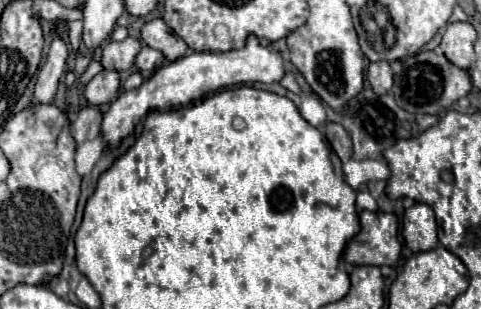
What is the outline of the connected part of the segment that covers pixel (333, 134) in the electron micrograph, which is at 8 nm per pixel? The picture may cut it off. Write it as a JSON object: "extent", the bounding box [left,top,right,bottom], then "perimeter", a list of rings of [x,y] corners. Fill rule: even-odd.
{"extent":[324,122,352,162],"perimeter":[[[328,122],[326,124],[324,134],[326,134],[332,150],[338,154],[338,158],[342,162],[348,162],[350,156],[352,156],[352,140],[350,140],[350,134],[340,124],[334,124],[334,122]]]}

